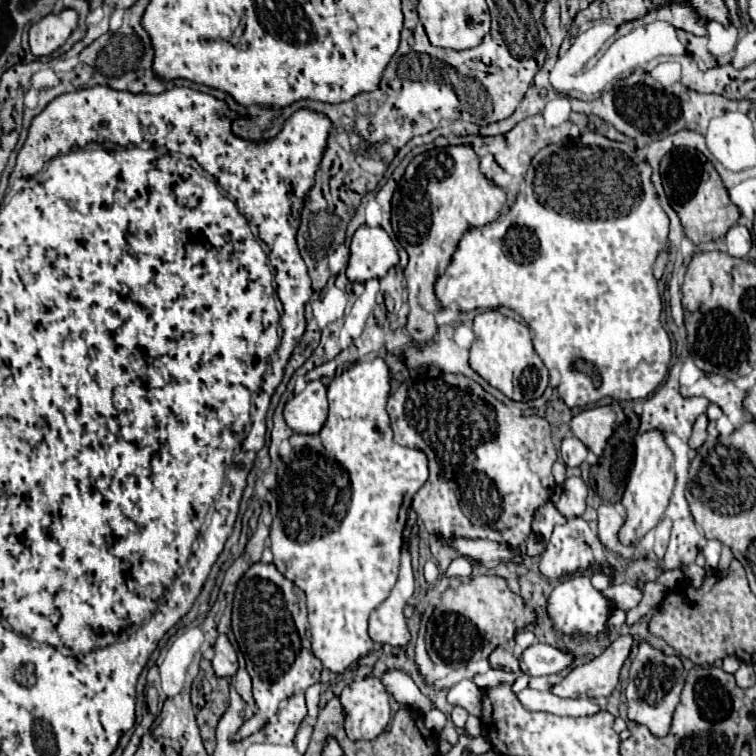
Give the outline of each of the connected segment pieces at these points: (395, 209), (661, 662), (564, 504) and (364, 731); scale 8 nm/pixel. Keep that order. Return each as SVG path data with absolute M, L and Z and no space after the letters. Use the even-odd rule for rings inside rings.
M454 145L448 149L432 149L428 153L422 153L416 157L414 165L410 163L406 167L404 177L398 183L398 189L394 191L392 197L392 229L396 233L398 243L406 249L410 261L408 267L404 269L406 277L406 289L408 289L408 323L406 323L406 333L414 343L432 343L434 335L438 333L436 325L436 313L440 311L440 303L434 293L434 283L436 279L446 271L450 265L450 259L458 247L458 241L470 227L482 227L500 217L500 211L506 203L506 193L504 189L492 185L478 167L478 157L472 151L470 145Z
M642 641L636 649L636 655L634 655L634 661L630 667L630 683L626 687L628 719L642 723L656 737L668 735L674 709L680 703L682 687L684 687L682 661L678 657L666 657L662 651L650 647Z
M568 477L564 483L564 493L556 503L556 509L566 517L580 517L586 511L586 495L588 487L580 477Z
M364 677L346 685L340 693L346 713L346 735L352 741L374 739L390 723L388 693L378 677Z

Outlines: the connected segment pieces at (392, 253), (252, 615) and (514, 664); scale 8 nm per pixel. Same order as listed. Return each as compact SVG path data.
M362 225L350 243L350 261L346 277L352 283L382 279L390 267L398 263L398 251L382 227Z
M254 563L240 579L232 609L232 631L244 653L248 675L252 677L254 701L258 705L258 713L254 715L256 727L262 727L276 715L280 701L320 681L324 665L314 657L306 625L298 613L294 583L288 581L274 563Z
M497 647L489 656L490 666L494 669L499 667L507 668L512 672L520 669L519 660L508 650Z

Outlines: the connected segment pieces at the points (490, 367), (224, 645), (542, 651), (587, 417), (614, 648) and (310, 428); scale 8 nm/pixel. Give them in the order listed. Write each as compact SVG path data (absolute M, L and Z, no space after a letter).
M496 309L474 317L474 343L470 347L470 367L492 387L512 401L532 401L548 387L548 369L532 347L530 331L524 323L502 315Z
M220 635L214 643L214 659L212 659L212 667L216 671L218 677L232 677L236 675L236 669L238 669L238 661L236 661L236 651L234 647L230 645L228 637L226 635Z
M534 643L522 653L522 661L532 677L556 675L574 663L574 655L546 643Z
M612 403L606 407L580 411L576 417L572 417L570 429L594 455L600 457L600 453L606 447L606 441L622 421L622 407L618 403Z
M620 635L612 645L604 649L604 653L592 659L586 665L574 667L562 683L552 687L552 693L558 697L608 697L612 689L618 685L620 669L628 659L632 649L632 635Z
M310 381L306 389L292 397L284 407L284 419L288 427L302 435L314 435L322 429L328 417L326 387L322 381Z

